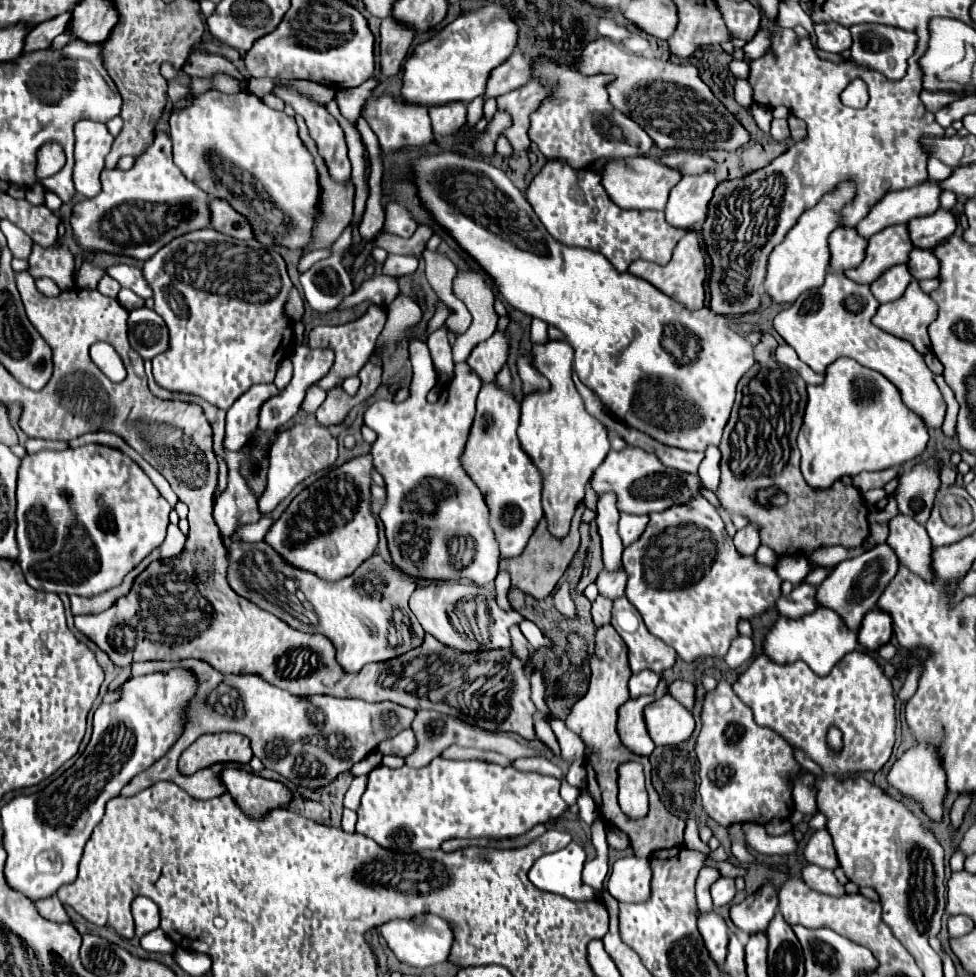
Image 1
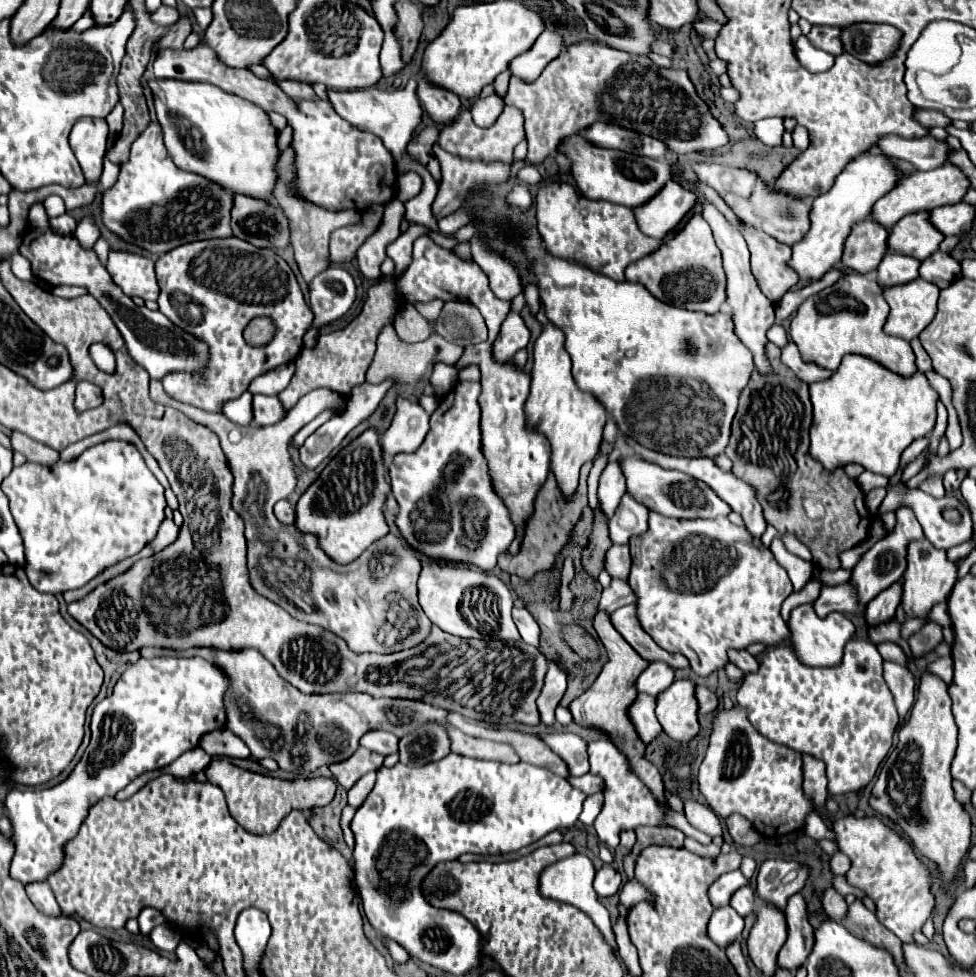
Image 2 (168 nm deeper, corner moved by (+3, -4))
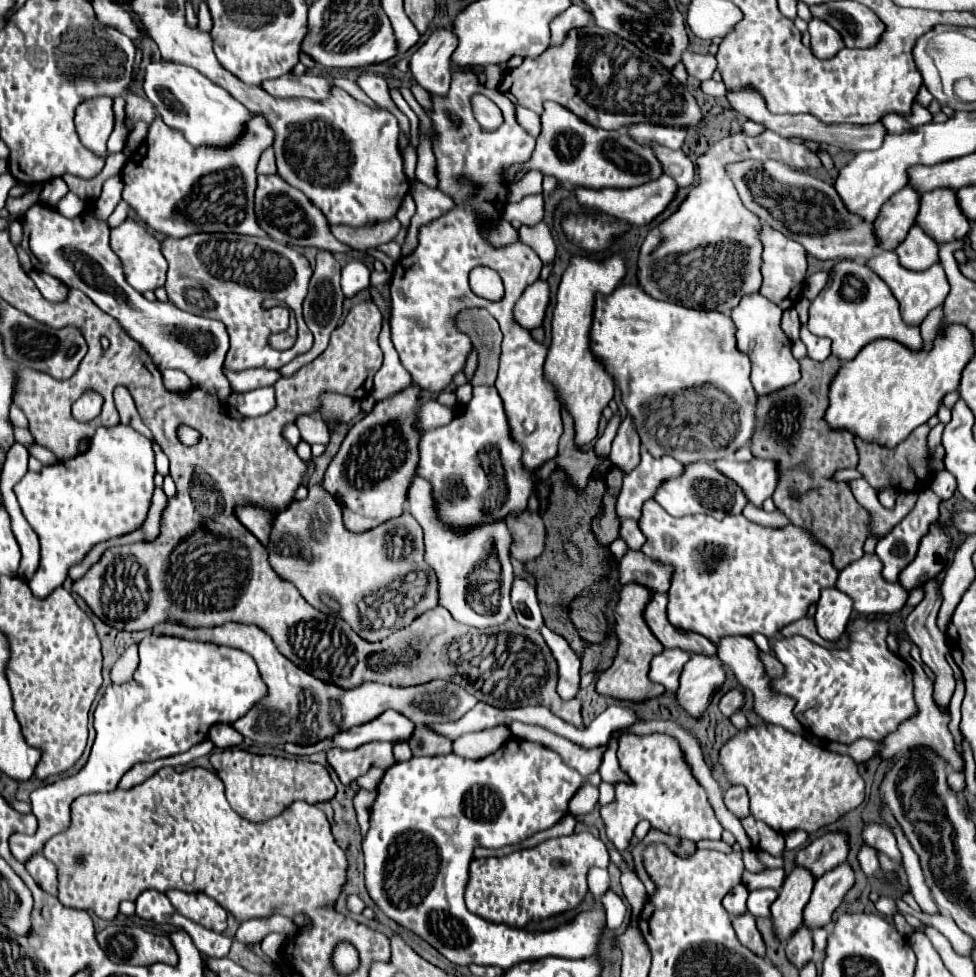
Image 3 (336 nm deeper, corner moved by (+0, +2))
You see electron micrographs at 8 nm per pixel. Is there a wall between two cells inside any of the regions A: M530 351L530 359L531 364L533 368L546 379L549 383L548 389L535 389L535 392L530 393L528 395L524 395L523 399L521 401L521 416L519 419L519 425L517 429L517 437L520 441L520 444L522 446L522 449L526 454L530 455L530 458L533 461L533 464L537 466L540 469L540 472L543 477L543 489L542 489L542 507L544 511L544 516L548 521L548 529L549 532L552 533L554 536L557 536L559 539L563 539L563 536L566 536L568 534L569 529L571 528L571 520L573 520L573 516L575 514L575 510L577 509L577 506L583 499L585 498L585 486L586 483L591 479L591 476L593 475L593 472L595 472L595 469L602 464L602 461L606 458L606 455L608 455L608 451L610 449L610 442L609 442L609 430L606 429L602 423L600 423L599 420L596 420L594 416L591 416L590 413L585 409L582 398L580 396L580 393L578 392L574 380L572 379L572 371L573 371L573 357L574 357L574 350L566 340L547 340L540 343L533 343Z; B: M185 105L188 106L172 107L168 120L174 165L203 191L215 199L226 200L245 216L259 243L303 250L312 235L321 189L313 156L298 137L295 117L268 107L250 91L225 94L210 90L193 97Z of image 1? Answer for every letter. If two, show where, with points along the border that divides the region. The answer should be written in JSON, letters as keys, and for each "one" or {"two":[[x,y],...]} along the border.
{"A":"one","B":"one"}

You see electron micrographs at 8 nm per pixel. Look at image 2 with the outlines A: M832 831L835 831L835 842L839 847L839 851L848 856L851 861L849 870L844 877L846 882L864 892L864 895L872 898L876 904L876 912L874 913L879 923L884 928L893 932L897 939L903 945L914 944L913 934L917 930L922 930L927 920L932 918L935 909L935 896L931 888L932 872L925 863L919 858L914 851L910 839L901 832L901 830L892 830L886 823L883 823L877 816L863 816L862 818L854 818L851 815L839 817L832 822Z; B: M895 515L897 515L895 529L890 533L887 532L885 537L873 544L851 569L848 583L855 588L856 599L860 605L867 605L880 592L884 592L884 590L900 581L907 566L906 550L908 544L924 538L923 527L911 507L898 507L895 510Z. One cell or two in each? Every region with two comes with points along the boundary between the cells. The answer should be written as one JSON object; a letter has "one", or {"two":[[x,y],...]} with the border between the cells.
{"A":"one","B":"one"}

